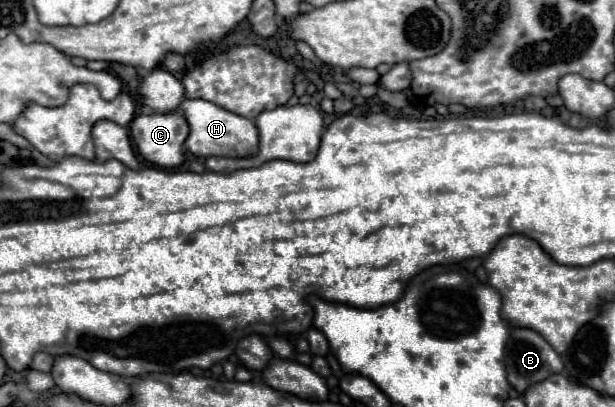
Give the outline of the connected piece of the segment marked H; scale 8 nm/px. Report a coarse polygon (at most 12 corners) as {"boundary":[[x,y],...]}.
{"boundary":[[184,99],[184,147],[196,157],[248,157],[250,119],[204,99]]}

